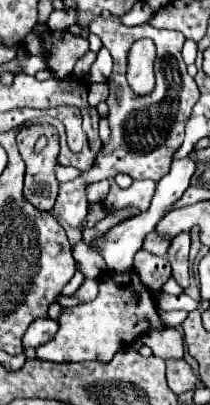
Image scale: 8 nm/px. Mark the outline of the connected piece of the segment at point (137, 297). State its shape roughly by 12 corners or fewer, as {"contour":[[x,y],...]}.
{"contour":[[135,269],[105,273],[95,301],[61,309],[37,349],[53,363],[101,361],[163,331]]}

